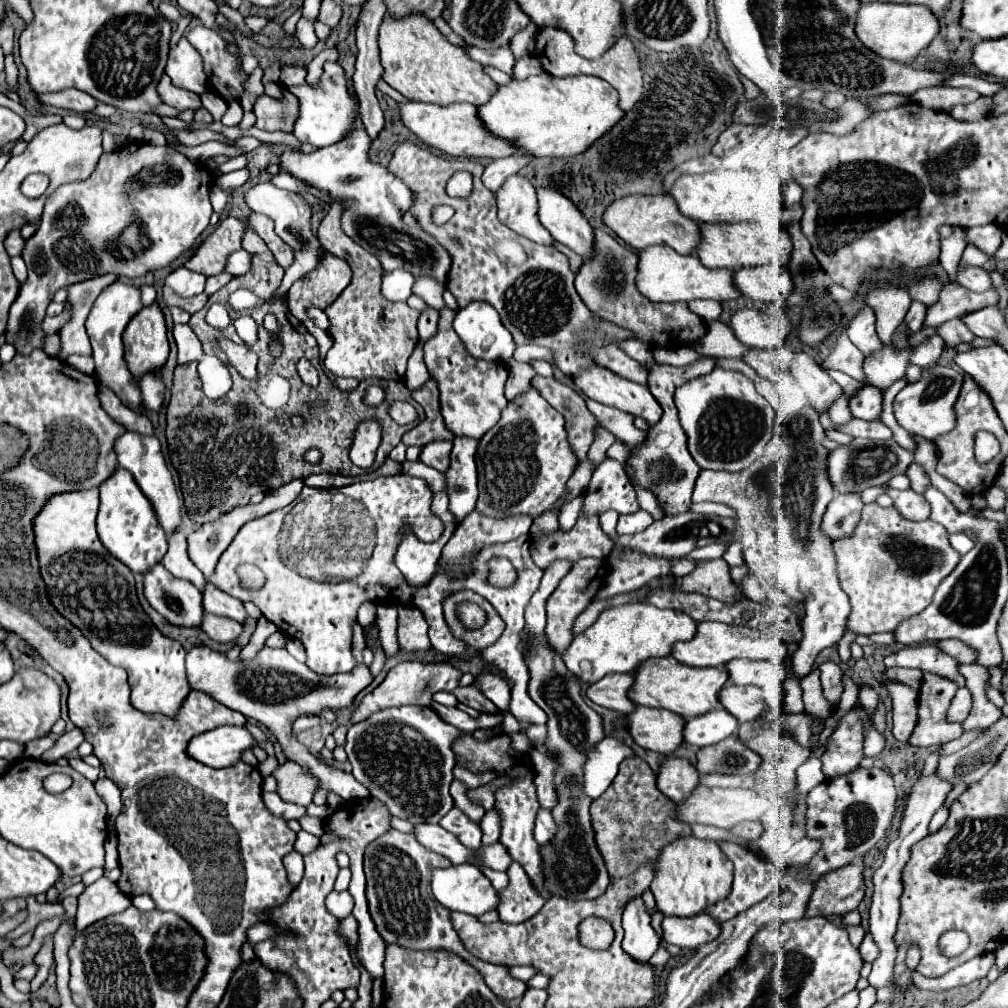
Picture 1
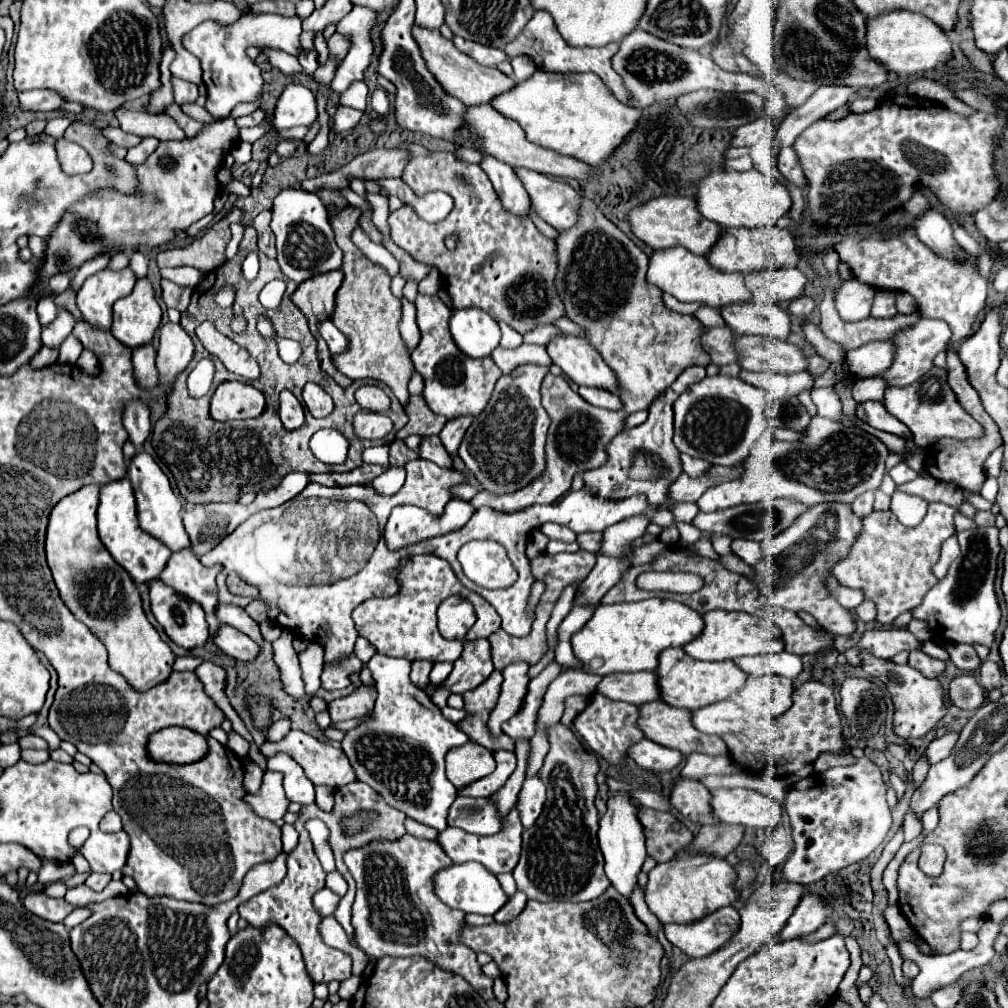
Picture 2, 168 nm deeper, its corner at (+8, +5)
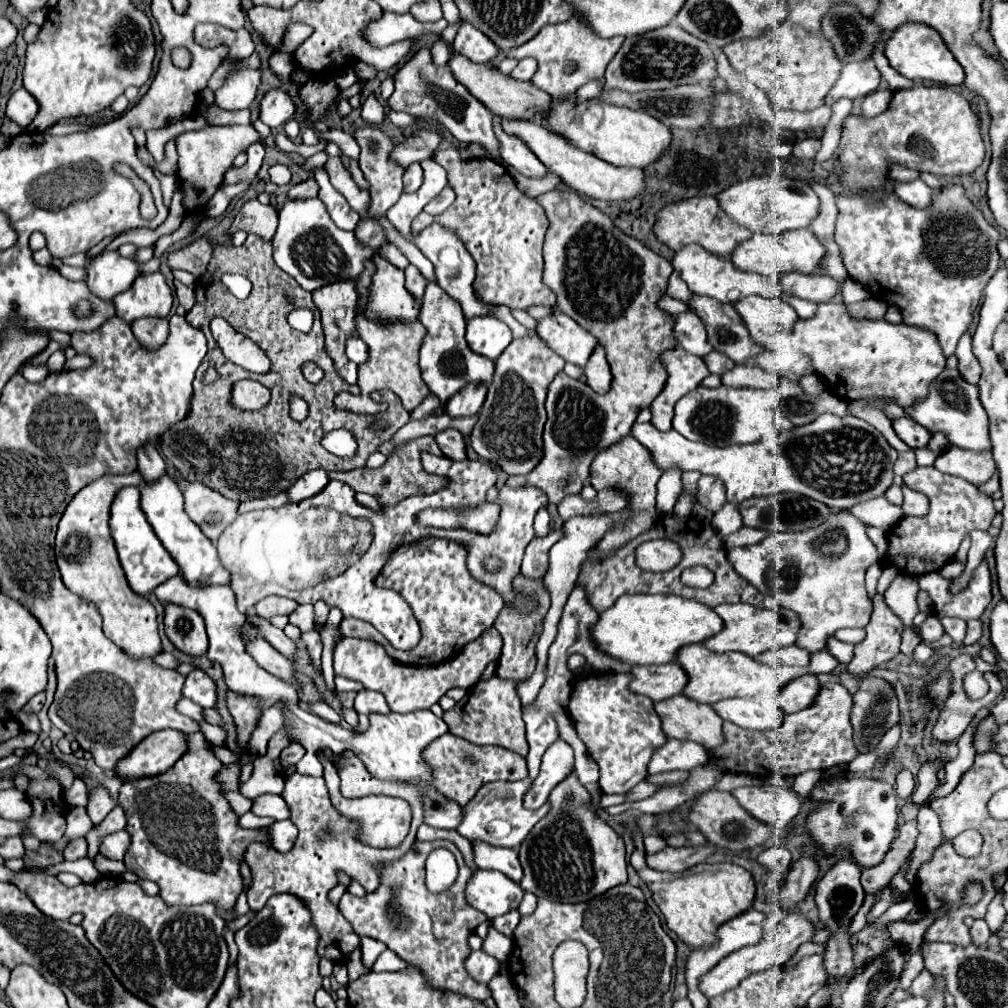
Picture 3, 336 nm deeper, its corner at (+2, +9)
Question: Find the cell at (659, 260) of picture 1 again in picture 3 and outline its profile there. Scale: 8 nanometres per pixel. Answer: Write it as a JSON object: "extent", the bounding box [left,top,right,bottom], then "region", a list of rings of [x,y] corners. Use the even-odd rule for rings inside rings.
{"extent":[671,244,777,304],"region":[[[699,244],[683,246],[679,252],[675,252],[671,264],[673,264],[673,270],[679,272],[681,280],[687,282],[687,286],[693,294],[709,296],[709,298],[715,298],[723,304],[735,304],[737,300],[741,300],[745,296],[751,296],[751,294],[757,294],[757,296],[763,296],[763,298],[767,294],[773,294],[771,298],[777,296],[775,288],[771,288],[769,278],[759,276],[759,274],[751,274],[751,272],[743,272],[743,270],[735,268],[729,260],[721,260],[719,256],[701,248]]]}

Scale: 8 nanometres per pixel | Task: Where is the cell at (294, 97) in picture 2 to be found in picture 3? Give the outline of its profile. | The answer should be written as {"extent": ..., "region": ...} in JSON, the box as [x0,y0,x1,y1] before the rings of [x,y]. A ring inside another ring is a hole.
{"extent":[261,90,295,128],"region":[[[269,90],[261,100],[261,122],[269,128],[279,128],[295,116],[295,102],[283,90]]]}

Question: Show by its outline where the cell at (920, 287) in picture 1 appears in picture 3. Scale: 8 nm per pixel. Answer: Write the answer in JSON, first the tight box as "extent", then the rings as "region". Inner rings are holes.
{"extent":[835,184,999,356],"region":[[[953,184],[941,192],[935,192],[933,204],[927,210],[911,208],[897,196],[889,196],[885,202],[869,202],[859,194],[837,196],[835,200],[839,208],[835,242],[843,252],[843,264],[849,276],[865,284],[873,298],[883,298],[885,302],[899,306],[903,310],[905,324],[933,330],[945,356],[951,356],[955,352],[957,340],[973,322],[973,314],[979,308],[987,280],[999,268],[997,228],[993,228],[971,204],[971,200],[963,194],[961,184]]]}

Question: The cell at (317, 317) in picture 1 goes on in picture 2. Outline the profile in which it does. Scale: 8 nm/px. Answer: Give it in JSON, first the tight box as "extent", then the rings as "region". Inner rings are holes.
{"extent":[319,320,349,356],"region":[[[325,320],[325,324],[319,324],[319,332],[321,332],[321,336],[325,338],[325,342],[329,344],[331,354],[337,356],[337,354],[347,352],[347,348],[349,348],[349,338],[347,338],[341,330],[337,330],[331,320]]]}

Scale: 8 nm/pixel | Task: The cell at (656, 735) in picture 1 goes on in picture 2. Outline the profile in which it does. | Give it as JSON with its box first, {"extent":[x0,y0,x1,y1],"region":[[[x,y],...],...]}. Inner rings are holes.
{"extent":[639,700,727,756],"region":[[[661,700],[647,702],[639,708],[639,728],[645,732],[645,736],[649,740],[653,740],[661,746],[667,746],[667,748],[675,748],[683,754],[693,754],[693,752],[709,754],[709,756],[725,756],[727,754],[727,746],[721,740],[721,736],[709,736],[709,734],[699,732],[691,722],[691,712],[689,710],[669,706]]]}

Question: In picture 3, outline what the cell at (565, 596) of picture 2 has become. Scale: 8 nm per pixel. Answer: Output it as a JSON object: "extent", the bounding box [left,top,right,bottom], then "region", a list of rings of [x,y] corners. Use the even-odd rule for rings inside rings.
{"extent":[589,436,661,560],"region":[[[627,436],[621,442],[613,444],[611,448],[607,448],[607,450],[603,450],[603,452],[597,454],[597,458],[591,464],[589,482],[593,484],[595,490],[603,490],[607,486],[615,486],[615,488],[625,490],[631,496],[629,508],[635,512],[631,516],[631,520],[623,528],[615,528],[615,530],[607,532],[605,538],[603,538],[603,542],[597,544],[599,546],[597,552],[595,552],[595,558],[597,560],[607,558],[607,554],[615,554],[621,546],[629,544],[633,538],[637,538],[639,534],[643,534],[643,532],[647,532],[647,530],[651,530],[655,526],[655,522],[657,522],[657,512],[655,512],[655,486],[657,486],[659,476],[661,476],[661,470],[655,468],[655,464],[651,462],[647,448],[643,448],[633,436]]]}

